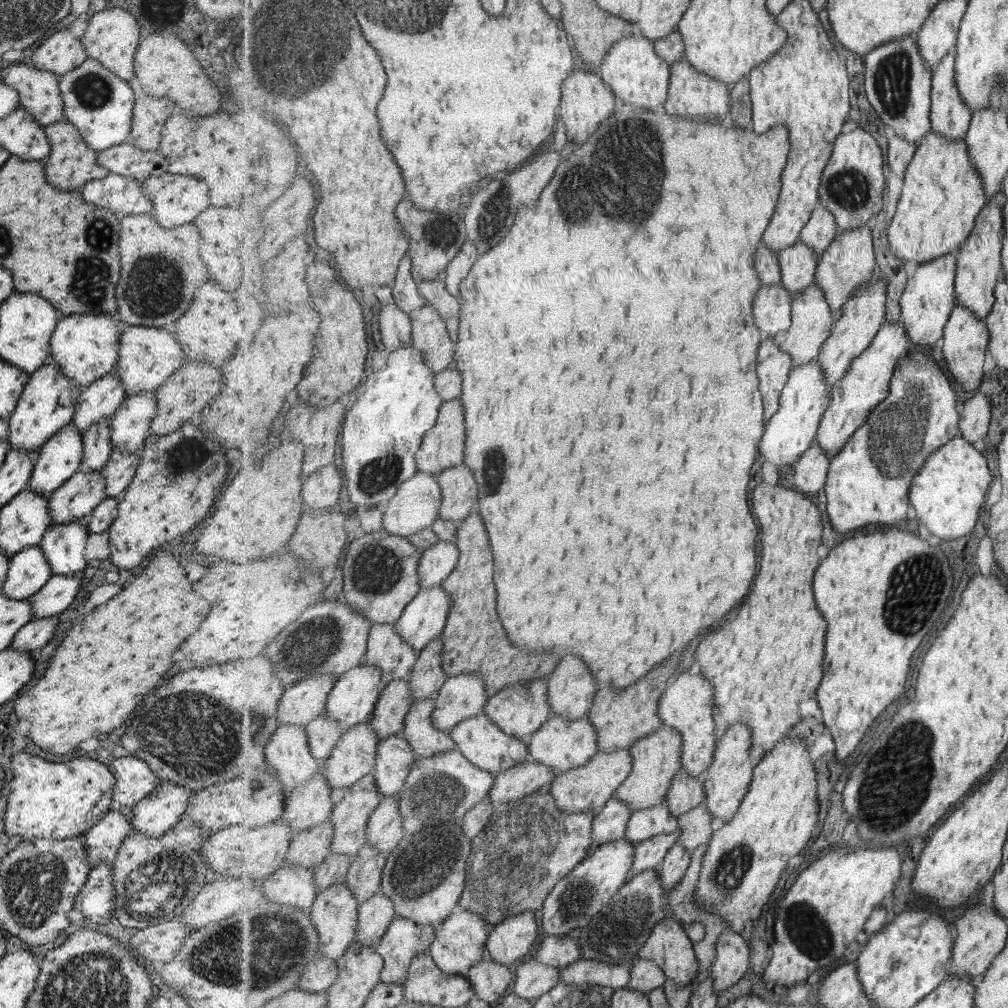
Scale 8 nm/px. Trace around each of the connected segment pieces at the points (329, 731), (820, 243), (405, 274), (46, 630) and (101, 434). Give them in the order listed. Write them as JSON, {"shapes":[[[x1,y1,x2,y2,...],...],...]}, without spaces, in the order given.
{"shapes":[[[327,710,307,725,305,730,307,730,307,736,309,736,311,753,319,763,327,762,335,746,339,744,339,740,345,734,339,727,339,722,330,719]],[[820,203,802,230,800,241,813,247,819,257,828,250,837,236,839,236,837,217]],[[406,255,400,264,399,273,392,289,395,303,407,314,411,314,411,312,427,305,426,298,420,293,419,282,411,274,413,265,411,256]],[[57,615,45,618,32,618,15,632,9,647,16,651,29,651,41,648,51,640,55,626,57,626]],[[110,417,99,419,81,432,83,447,79,466,81,472,99,471,109,460,112,451,109,421]]]}

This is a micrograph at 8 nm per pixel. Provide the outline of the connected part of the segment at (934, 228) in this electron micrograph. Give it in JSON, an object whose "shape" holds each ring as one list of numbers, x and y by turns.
{"shape":[[931,130,920,142,913,160,907,167,900,198,896,206,892,207,895,215,888,228,889,247,895,253,895,258,903,262,915,261,917,264,931,262,947,254,957,254,968,241,977,217,988,201,985,183,971,160,966,138,955,140]]}

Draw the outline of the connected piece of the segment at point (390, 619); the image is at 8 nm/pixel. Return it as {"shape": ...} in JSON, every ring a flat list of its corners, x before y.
{"shape":[[385,528,373,531,371,534,352,542,349,546,343,570,342,600,349,603,355,610,363,613,372,624,391,623,396,624,402,617,407,605,418,595,422,589,420,583,419,568,424,550,421,550,410,537,402,537,387,532]]}

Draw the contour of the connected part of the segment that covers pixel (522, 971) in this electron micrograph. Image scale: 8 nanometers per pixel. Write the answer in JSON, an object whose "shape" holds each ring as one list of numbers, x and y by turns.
{"shape":[[534,957,517,965,515,973,513,993,525,1000,536,1000,563,982,562,969,545,964]]}

